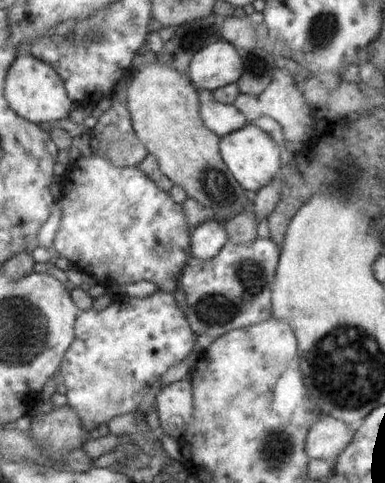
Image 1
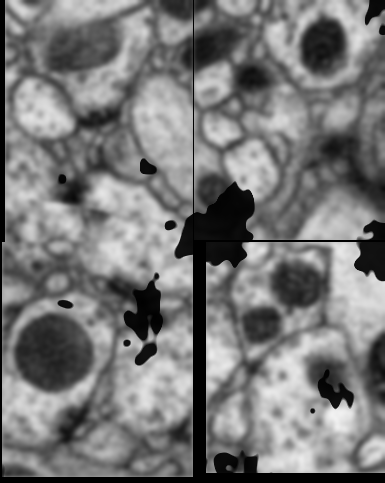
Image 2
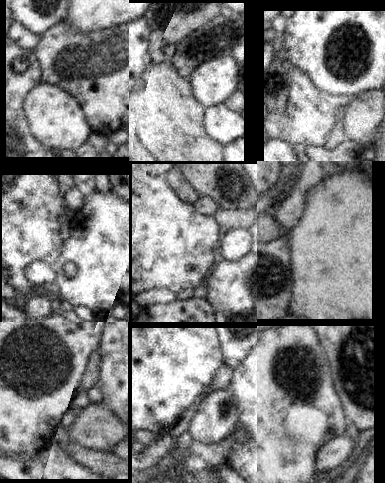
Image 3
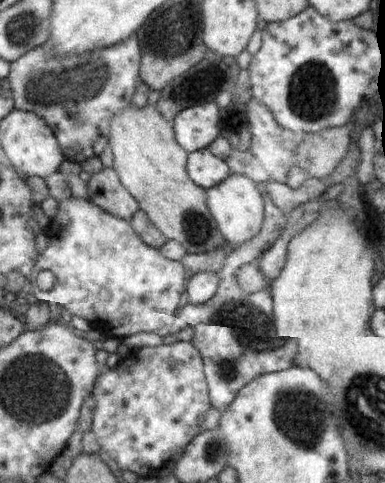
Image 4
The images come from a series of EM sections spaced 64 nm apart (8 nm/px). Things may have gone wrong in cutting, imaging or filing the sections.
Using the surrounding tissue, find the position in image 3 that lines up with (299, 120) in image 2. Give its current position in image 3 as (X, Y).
(323, 124)

